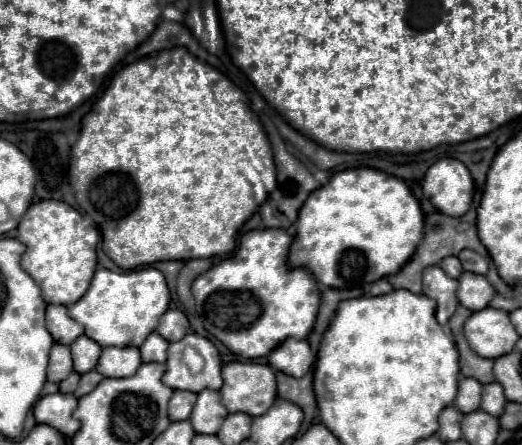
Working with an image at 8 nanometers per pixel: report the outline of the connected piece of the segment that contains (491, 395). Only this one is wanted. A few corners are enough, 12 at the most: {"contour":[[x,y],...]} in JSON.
{"contour":[[498,382],[482,390],[482,410],[500,416],[506,396]]}

